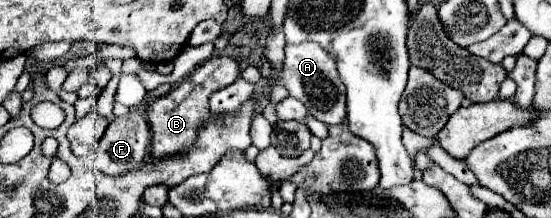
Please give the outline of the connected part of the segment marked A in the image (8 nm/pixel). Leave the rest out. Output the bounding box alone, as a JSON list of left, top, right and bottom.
[279,42,345,126]

